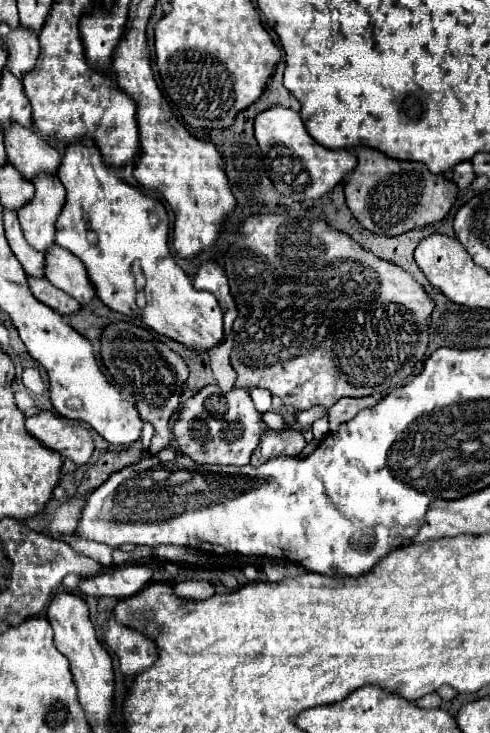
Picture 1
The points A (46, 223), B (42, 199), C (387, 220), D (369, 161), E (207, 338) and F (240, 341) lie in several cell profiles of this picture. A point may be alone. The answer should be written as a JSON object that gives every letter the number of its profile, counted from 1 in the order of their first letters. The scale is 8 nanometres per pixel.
{"A":1,"B":1,"C":2,"D":2,"E":3,"F":4}

